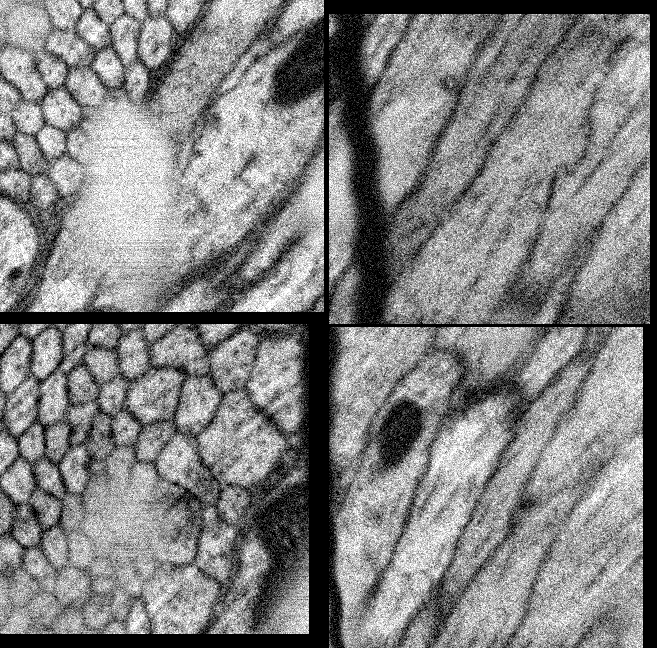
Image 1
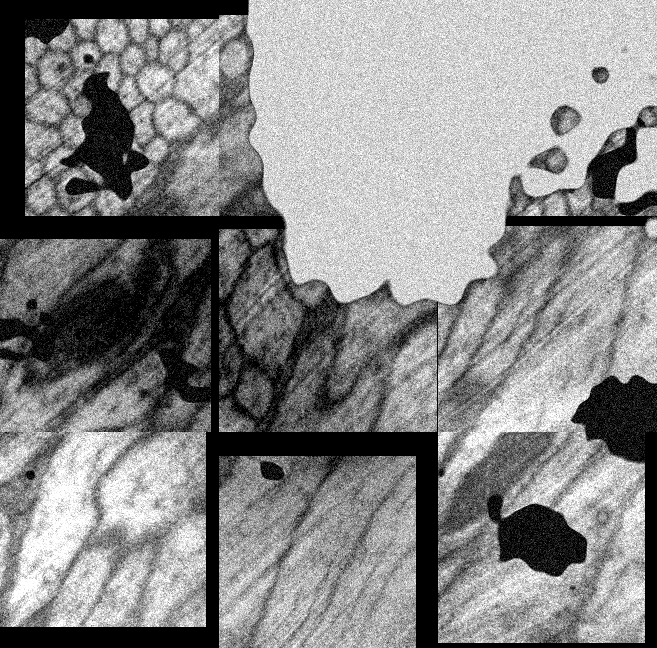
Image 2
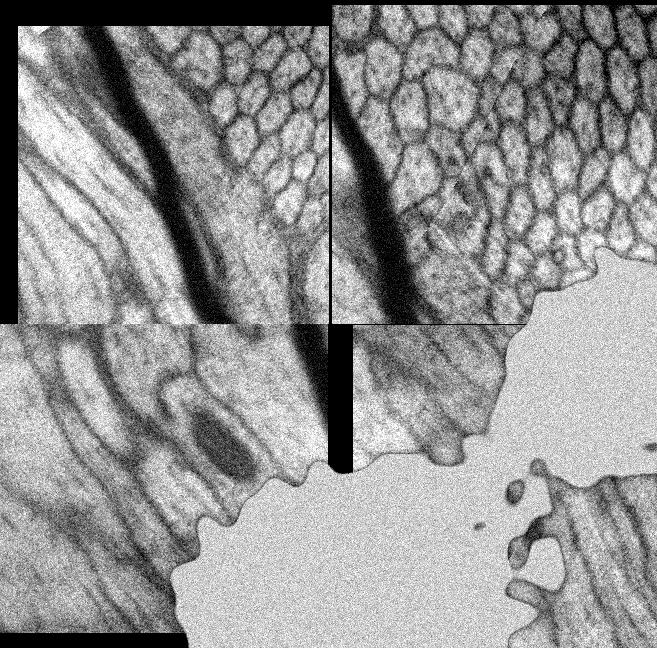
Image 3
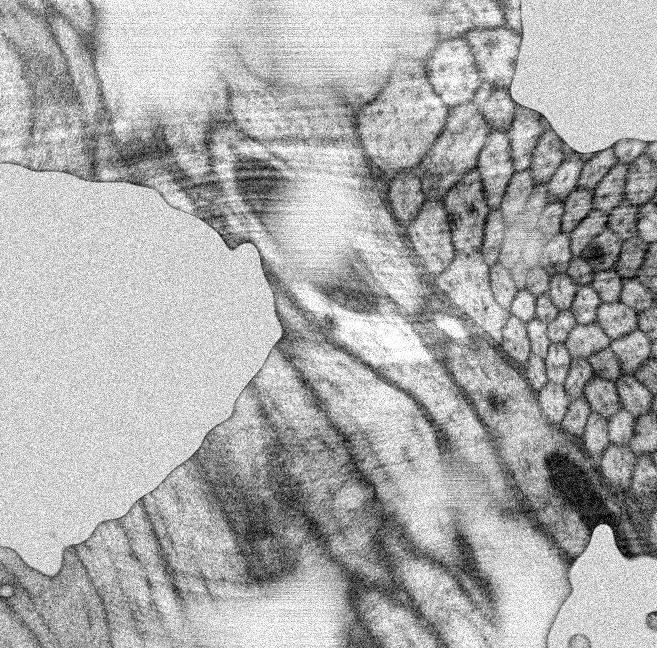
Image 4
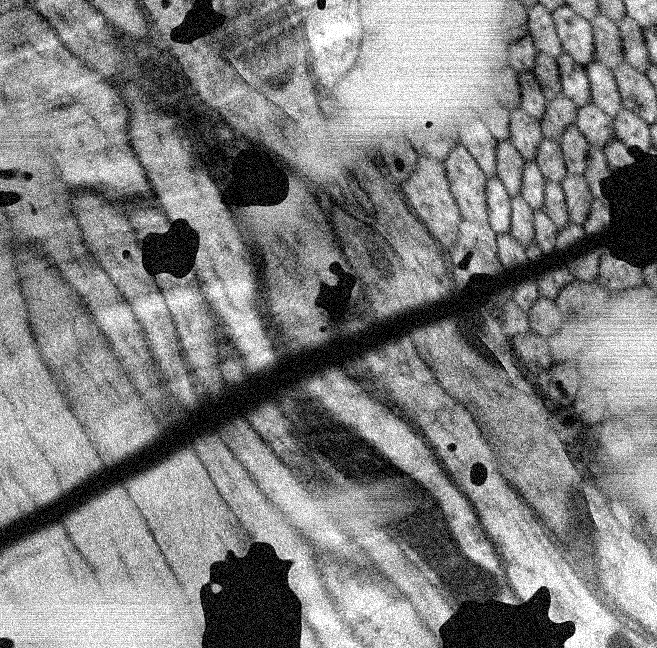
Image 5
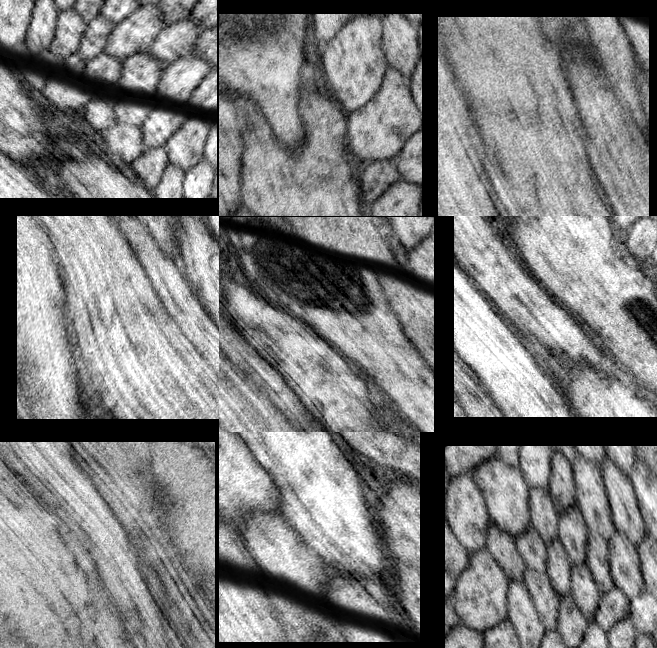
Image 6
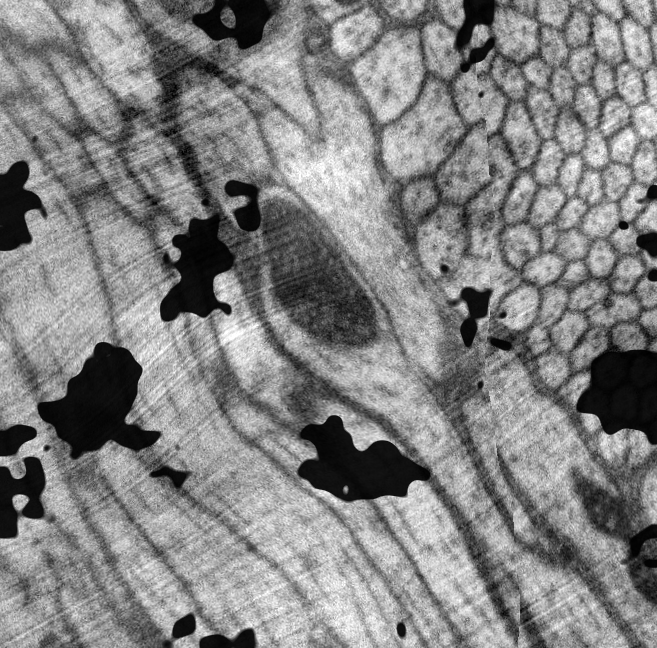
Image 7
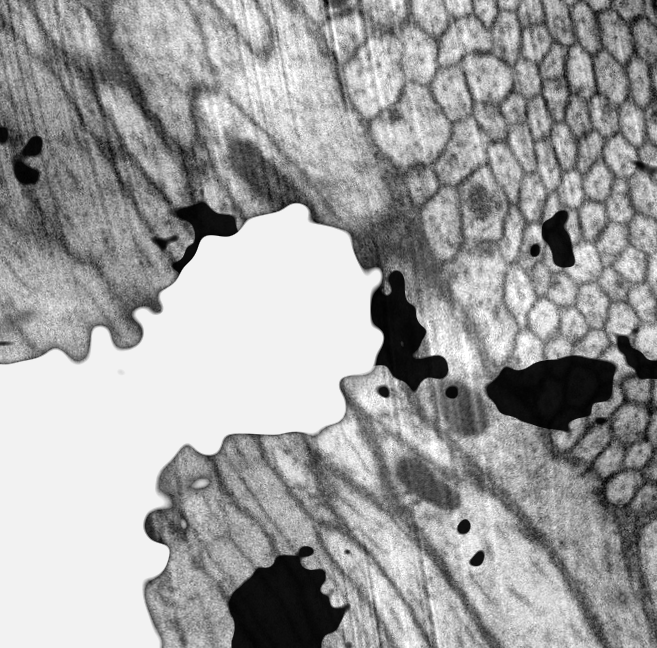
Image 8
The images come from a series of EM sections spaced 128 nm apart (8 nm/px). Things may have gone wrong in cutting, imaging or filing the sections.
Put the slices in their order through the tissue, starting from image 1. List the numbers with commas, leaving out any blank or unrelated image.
1, 3, 8, 4, 7, 6, 2, 5

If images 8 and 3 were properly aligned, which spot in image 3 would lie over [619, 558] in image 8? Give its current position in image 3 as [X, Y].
[295, 270]

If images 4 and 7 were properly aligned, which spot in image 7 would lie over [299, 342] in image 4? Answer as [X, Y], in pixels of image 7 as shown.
[261, 360]

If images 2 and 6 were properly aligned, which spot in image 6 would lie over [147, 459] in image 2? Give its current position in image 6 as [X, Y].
[245, 485]

